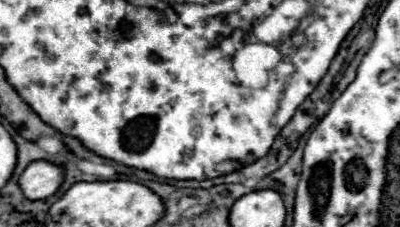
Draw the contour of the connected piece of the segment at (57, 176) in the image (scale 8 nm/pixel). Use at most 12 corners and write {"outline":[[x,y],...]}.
{"outline":[[36,160],[20,174],[18,186],[28,200],[52,196],[64,170]]}

